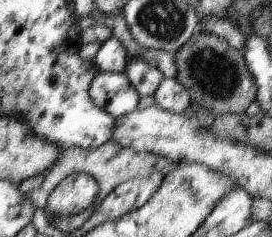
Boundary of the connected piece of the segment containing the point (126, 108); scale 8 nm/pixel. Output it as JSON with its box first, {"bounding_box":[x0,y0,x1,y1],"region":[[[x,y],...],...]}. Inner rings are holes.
{"bounding_box":[90,72,140,120],"region":[[[98,72],[90,91],[95,102],[118,120],[134,112],[140,101],[137,90],[123,72]]]}

